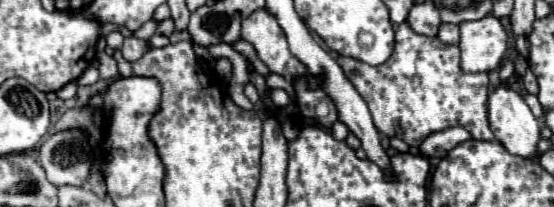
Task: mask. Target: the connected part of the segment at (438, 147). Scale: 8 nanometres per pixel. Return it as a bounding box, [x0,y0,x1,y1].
[420,126,470,158]

